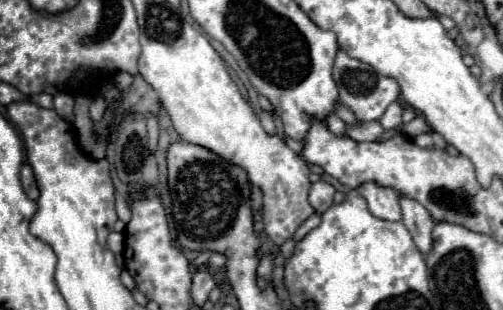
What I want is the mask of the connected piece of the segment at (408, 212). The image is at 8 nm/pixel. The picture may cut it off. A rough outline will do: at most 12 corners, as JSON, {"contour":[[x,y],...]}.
{"contour":[[399,197],[403,225],[421,253],[431,249],[433,217],[415,199]]}

